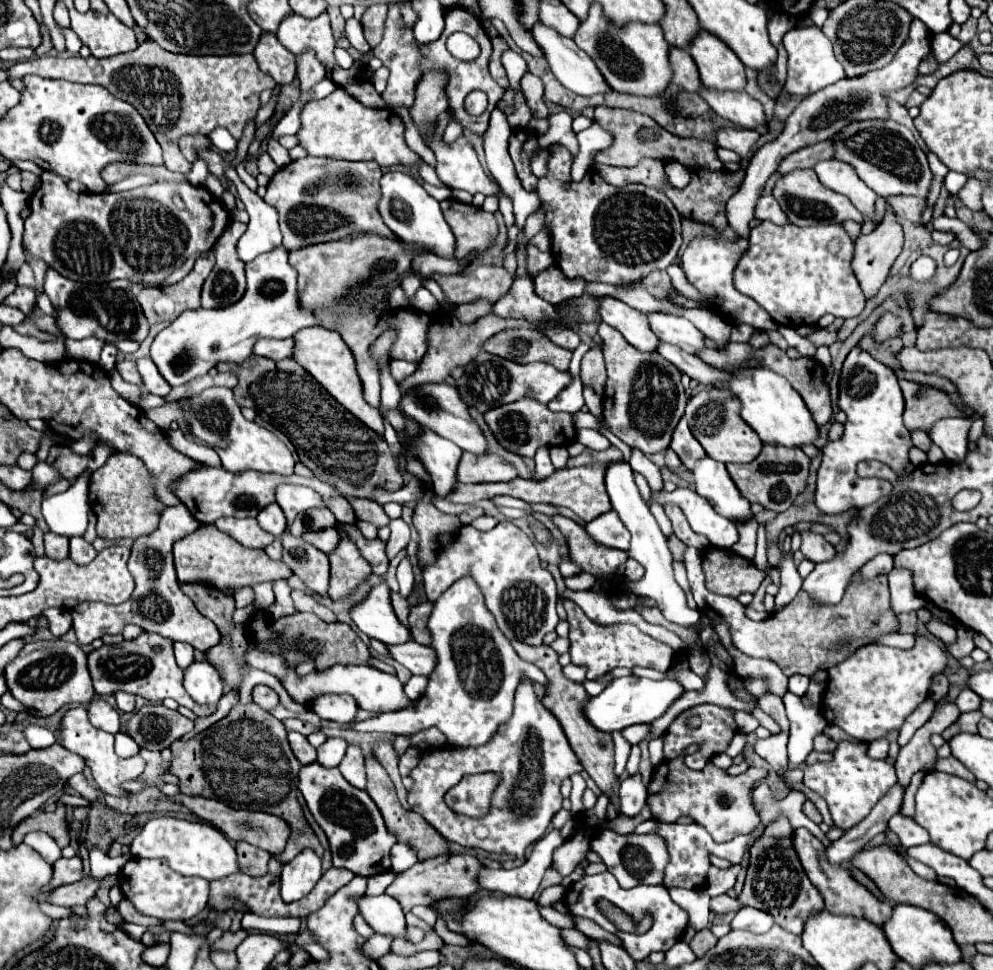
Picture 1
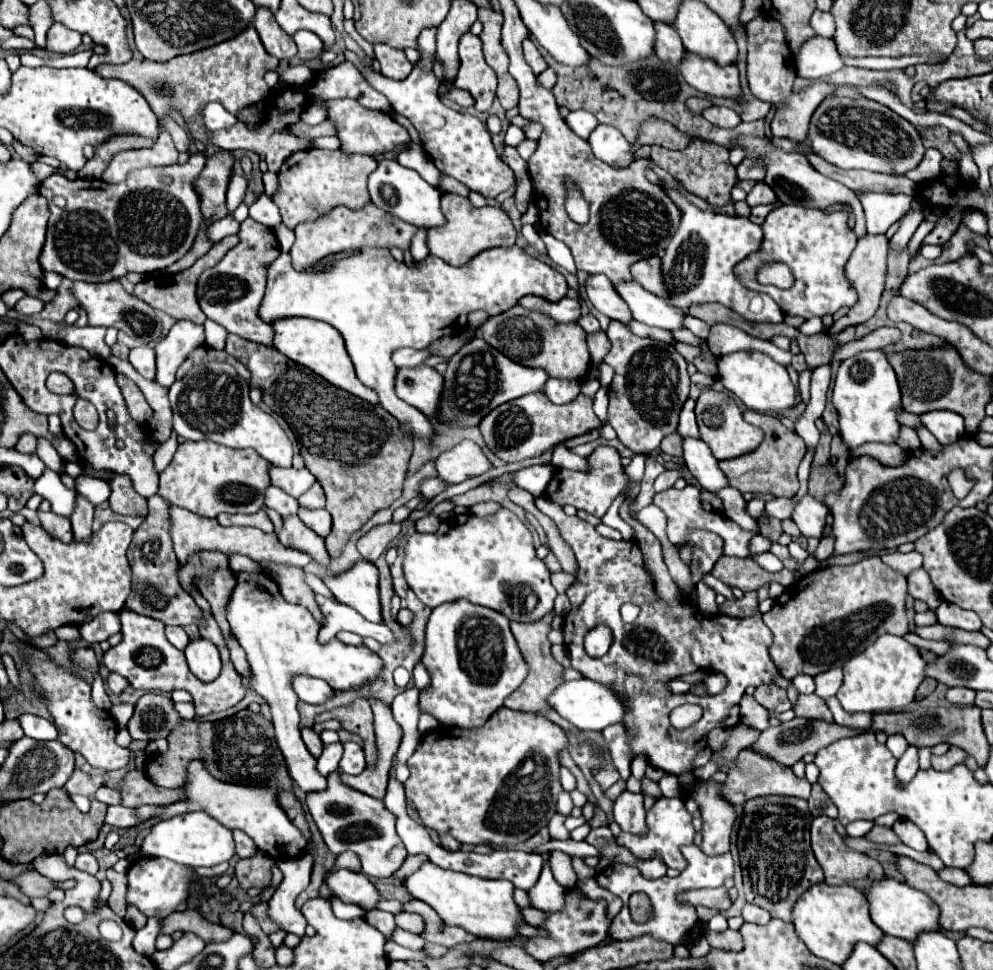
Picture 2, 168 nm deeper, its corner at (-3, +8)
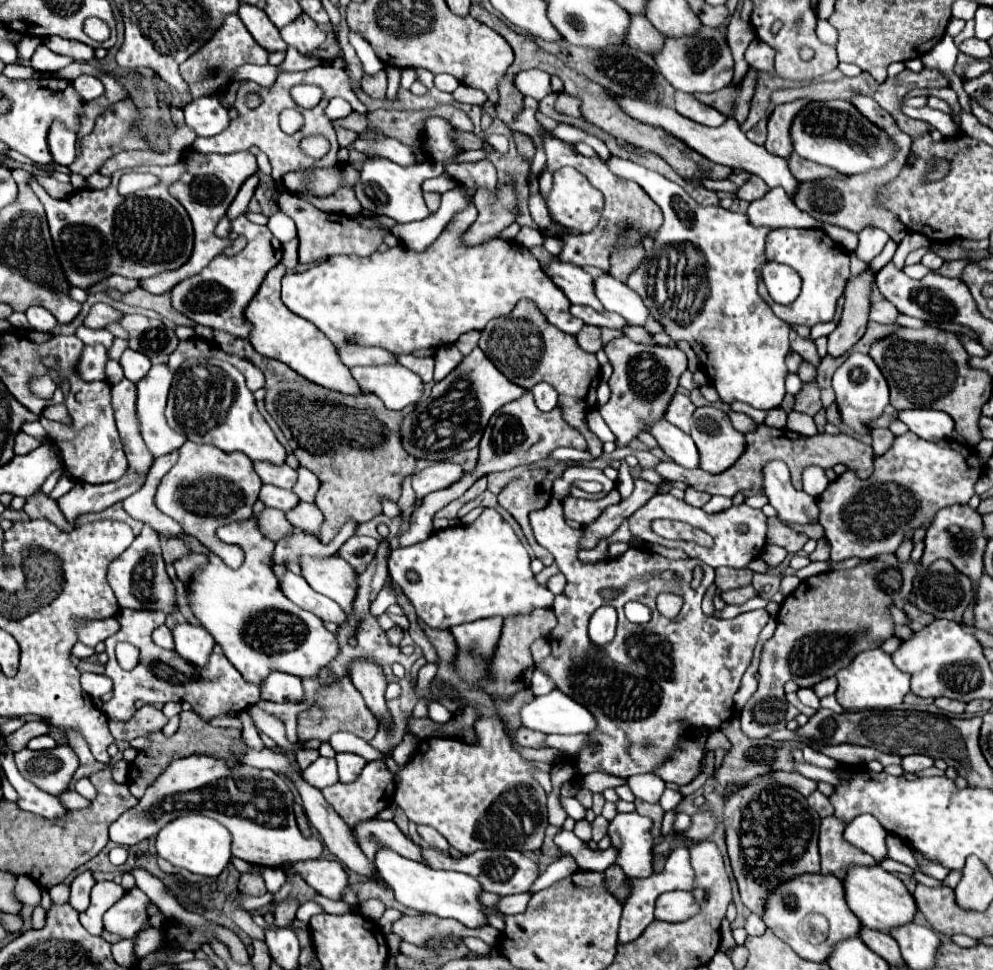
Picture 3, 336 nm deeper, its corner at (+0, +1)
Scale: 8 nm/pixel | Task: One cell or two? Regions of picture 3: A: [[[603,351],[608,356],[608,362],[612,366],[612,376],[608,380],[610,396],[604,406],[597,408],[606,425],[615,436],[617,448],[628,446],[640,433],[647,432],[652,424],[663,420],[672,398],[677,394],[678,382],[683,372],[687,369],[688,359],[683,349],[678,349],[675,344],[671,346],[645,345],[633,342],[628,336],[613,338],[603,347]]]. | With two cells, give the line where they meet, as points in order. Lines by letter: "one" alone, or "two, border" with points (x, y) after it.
A: one

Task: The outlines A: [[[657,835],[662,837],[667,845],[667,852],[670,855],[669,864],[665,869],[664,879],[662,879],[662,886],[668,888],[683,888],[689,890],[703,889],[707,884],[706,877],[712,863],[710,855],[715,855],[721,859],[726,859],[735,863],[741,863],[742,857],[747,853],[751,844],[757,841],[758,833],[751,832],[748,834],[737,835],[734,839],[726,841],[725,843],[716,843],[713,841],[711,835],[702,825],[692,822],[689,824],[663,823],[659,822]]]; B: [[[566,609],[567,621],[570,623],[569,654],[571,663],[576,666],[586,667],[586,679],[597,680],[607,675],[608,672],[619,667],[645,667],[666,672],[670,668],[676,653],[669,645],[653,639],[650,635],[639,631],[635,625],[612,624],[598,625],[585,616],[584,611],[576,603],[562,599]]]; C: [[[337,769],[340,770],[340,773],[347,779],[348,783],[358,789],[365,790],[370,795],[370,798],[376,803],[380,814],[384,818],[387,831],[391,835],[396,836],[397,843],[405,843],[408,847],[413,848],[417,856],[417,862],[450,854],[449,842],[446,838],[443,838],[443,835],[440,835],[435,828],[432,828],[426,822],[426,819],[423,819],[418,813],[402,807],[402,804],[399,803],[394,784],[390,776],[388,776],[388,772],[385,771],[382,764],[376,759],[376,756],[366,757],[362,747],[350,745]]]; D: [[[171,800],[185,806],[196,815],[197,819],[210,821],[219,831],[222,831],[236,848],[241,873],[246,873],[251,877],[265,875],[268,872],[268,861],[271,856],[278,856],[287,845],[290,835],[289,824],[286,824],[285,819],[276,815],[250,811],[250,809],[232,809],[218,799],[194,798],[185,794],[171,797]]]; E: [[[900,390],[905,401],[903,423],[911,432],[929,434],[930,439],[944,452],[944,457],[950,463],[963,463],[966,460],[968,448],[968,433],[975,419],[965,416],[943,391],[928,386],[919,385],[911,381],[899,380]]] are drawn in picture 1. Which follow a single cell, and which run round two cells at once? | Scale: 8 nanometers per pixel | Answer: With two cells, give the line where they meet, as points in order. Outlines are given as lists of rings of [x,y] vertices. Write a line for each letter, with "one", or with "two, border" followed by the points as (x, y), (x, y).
A: one
B: one
C: two, border (367, 757), (364, 761), (365, 789)
D: two, border (233, 842), (245, 840), (266, 850), (271, 855)
E: two, border (964, 415), (941, 418), (929, 430), (929, 433)

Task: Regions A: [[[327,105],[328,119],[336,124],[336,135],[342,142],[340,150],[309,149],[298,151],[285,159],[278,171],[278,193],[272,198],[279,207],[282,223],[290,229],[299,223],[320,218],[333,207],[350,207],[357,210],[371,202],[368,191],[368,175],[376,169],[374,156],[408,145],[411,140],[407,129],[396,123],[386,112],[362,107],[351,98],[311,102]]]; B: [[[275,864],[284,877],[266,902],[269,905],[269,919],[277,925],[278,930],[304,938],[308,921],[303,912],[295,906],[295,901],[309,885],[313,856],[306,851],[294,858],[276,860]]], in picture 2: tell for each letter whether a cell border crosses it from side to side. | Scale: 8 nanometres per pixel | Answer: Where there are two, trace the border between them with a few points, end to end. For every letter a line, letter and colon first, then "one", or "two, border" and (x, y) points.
A: two, border (340, 150), (346, 153), (366, 153), (373, 156)
B: one

